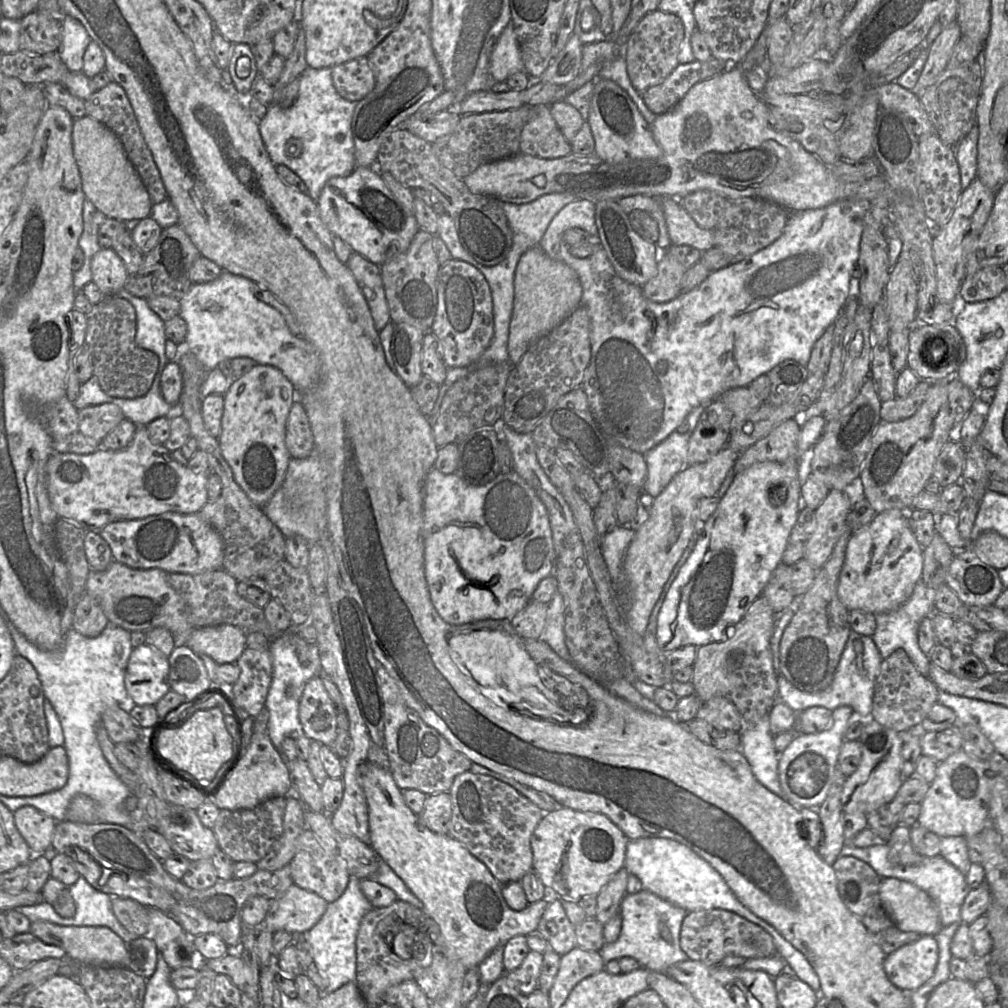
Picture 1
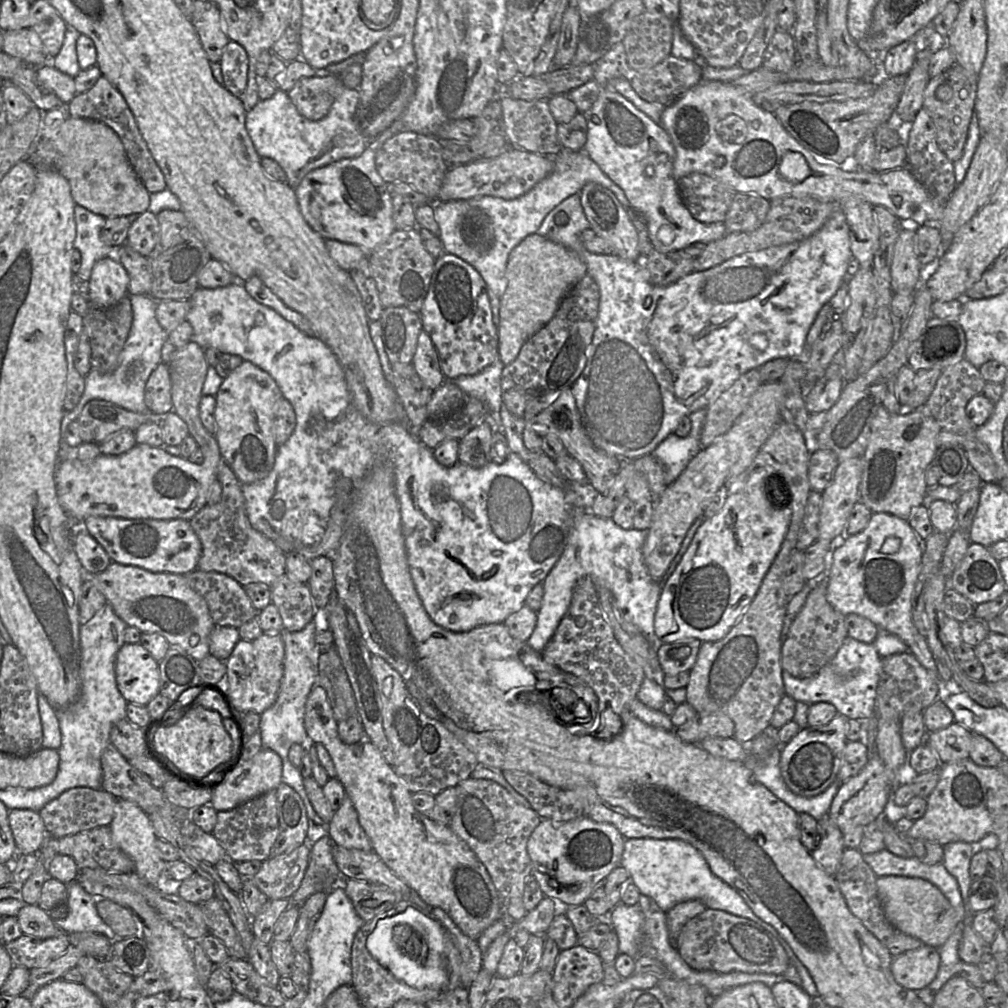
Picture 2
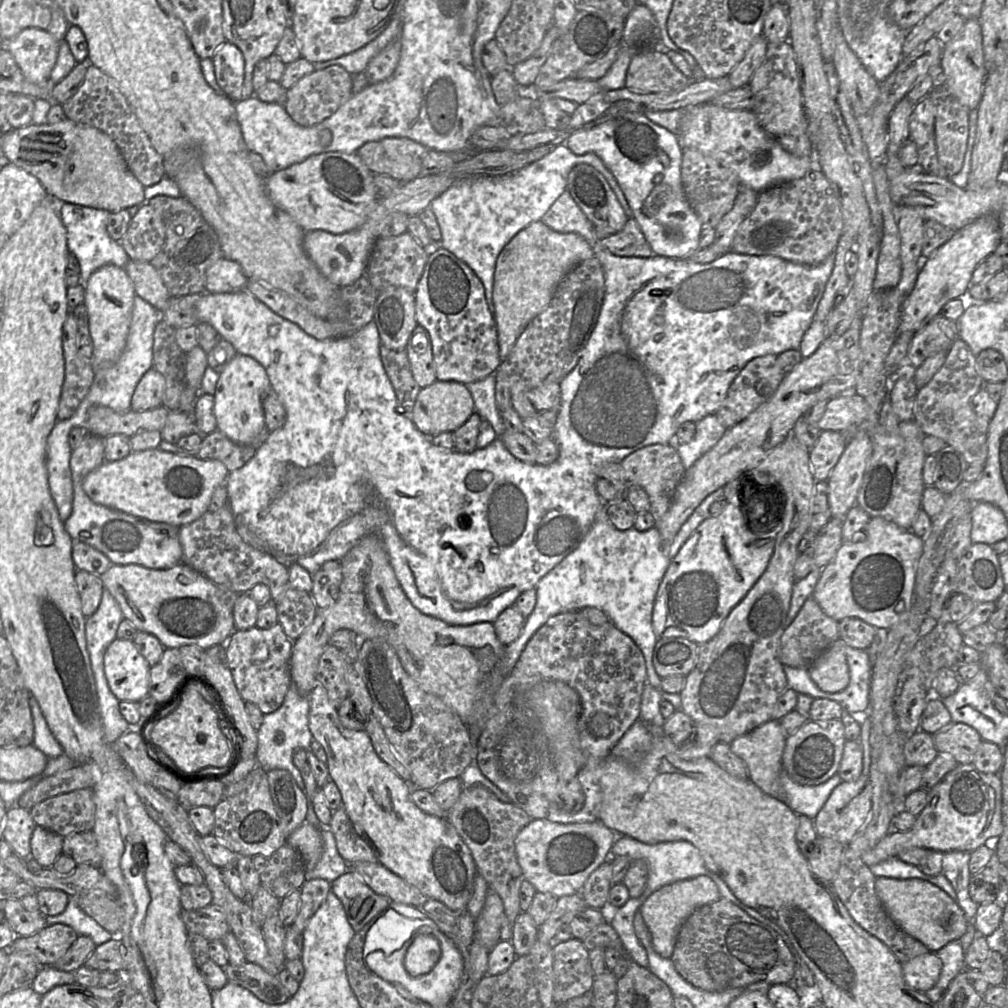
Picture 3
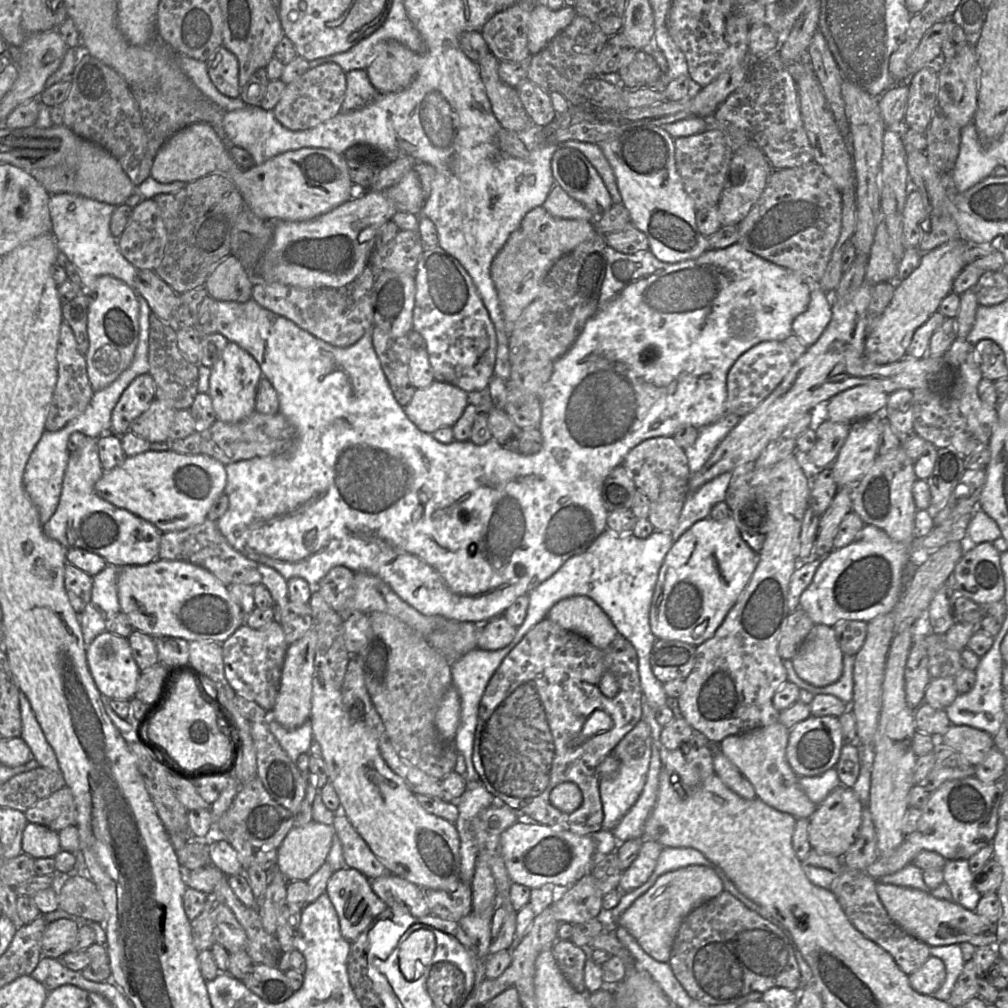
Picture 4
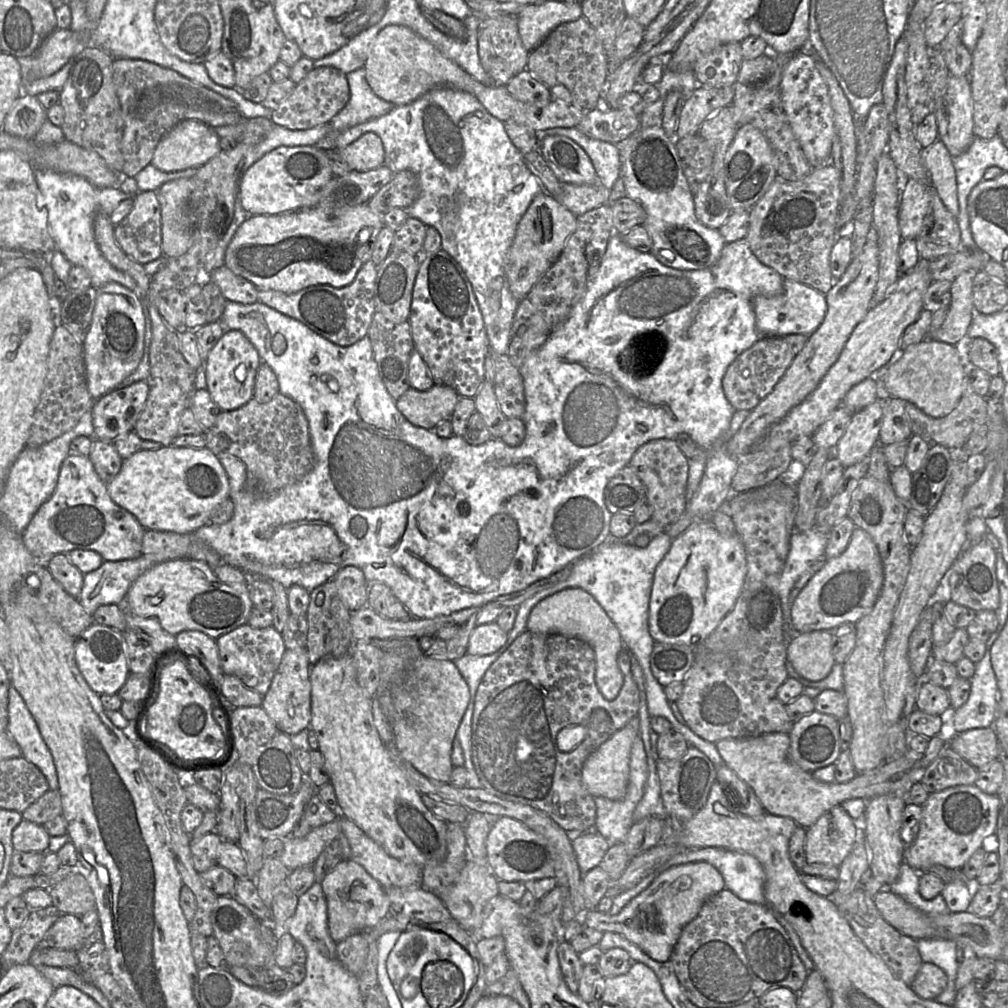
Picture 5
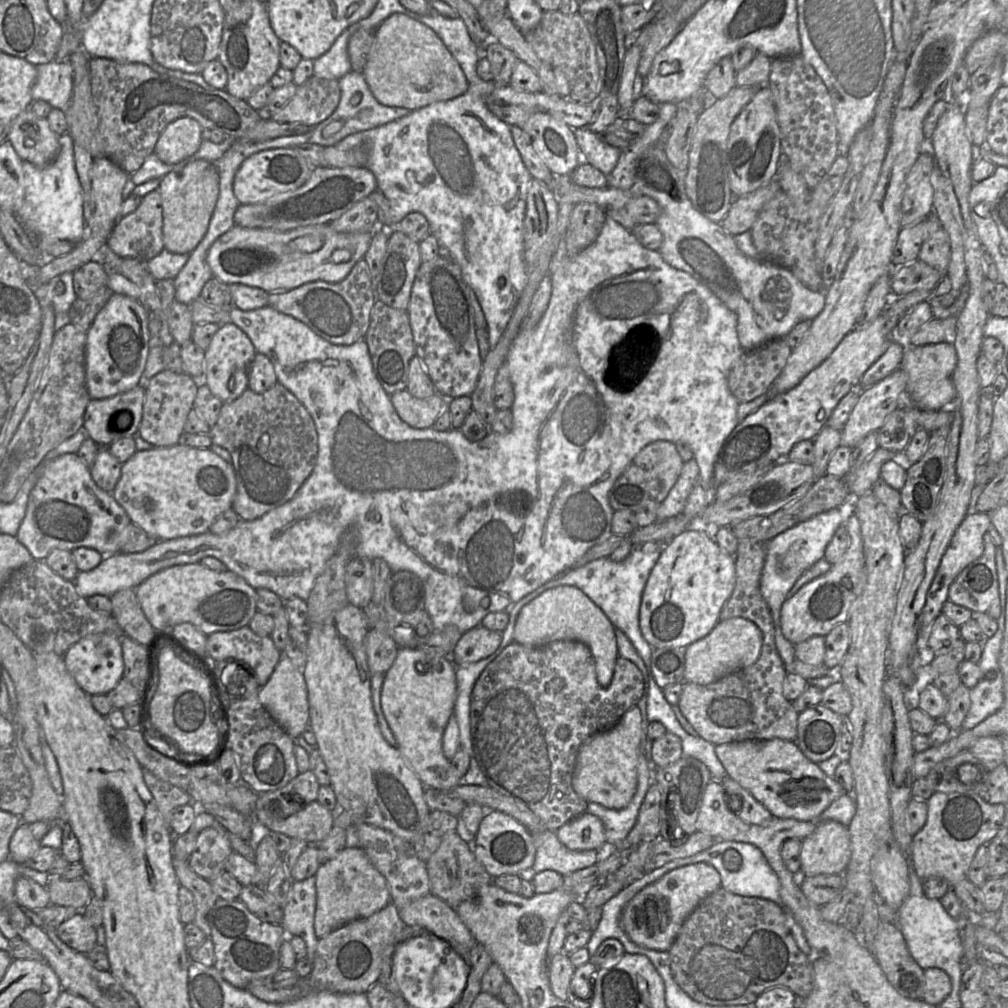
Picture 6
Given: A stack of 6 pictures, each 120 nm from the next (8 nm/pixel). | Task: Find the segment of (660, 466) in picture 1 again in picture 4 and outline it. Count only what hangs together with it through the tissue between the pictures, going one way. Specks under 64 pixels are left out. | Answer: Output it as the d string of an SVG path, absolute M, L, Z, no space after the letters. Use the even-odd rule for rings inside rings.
M725 414L718 421L699 429L695 443L684 450L691 475L702 468L718 445L740 422L741 418L735 414Z

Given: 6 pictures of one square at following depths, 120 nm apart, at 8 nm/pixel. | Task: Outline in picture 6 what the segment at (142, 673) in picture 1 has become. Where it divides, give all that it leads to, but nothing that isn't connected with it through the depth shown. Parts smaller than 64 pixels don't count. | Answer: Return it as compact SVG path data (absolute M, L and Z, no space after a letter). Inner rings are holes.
M114 633L92 634L80 639L63 654L63 659L69 673L88 695L106 695L123 677L121 642Z

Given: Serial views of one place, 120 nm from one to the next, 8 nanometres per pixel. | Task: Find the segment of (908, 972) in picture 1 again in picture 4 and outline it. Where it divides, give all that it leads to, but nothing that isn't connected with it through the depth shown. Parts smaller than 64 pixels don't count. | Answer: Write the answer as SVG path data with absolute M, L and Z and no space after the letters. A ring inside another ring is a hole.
M930 955L920 968L908 976L910 985L915 991L933 995L943 985L946 969L941 959Z

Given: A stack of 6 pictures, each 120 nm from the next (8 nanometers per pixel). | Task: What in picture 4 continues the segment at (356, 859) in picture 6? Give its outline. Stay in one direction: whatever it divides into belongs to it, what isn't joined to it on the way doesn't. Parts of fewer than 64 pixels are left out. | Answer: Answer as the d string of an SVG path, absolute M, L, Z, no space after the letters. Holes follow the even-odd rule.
M349 867L332 873L327 883L326 894L337 912L341 934L349 942L356 940L378 915L389 909L386 903L372 890L370 879L358 870Z

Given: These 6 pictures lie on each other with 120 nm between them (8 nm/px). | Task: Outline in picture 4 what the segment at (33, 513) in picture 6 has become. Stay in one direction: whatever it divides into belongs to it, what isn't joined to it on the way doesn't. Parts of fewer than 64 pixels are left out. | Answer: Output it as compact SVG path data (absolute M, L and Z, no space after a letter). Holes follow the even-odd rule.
M85 437L82 445L70 453L56 511L43 524L43 531L66 549L80 548L103 557L107 564L125 567L145 565L158 558L162 531L136 514L116 507L95 493L94 485L102 477L97 438Z

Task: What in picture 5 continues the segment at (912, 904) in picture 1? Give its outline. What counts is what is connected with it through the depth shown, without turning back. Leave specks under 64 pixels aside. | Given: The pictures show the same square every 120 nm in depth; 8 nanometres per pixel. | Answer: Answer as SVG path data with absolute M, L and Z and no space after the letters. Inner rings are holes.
M889 888L880 890L875 895L874 902L882 917L891 926L915 940L929 938L948 939L955 941L956 944L971 946L978 958L988 958L996 961L1003 956L1002 931L998 922L991 918L979 917L971 911L948 912L937 915L927 914L906 902Z

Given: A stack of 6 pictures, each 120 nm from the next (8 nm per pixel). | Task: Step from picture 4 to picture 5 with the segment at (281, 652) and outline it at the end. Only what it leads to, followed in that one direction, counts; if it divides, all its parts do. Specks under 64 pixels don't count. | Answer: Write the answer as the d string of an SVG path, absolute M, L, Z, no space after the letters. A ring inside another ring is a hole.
M245 623L219 636L216 644L223 673L238 677L247 687L264 696L286 651L282 633L273 626L254 628Z

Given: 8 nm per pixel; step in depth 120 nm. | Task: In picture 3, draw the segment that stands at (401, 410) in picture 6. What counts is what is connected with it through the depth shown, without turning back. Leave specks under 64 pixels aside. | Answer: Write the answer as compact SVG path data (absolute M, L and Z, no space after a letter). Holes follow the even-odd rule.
M436 380L420 389L410 418L419 431L428 437L433 437L442 432L453 432L463 425L474 411L473 398L465 384Z

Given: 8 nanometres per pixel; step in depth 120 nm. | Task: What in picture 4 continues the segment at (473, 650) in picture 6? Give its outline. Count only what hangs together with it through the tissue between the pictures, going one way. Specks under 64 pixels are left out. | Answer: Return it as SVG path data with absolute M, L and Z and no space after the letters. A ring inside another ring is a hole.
M499 616L479 625L476 637L477 648L496 651L506 647L514 638L517 628L504 616Z

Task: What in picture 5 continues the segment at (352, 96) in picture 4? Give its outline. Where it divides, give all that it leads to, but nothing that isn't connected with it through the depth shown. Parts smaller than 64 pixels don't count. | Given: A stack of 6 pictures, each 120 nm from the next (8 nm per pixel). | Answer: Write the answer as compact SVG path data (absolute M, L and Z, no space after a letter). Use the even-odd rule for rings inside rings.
M363 67L346 74L346 77L350 91L349 100L344 108L327 123L332 134L317 143L315 147L318 149L334 149L336 134L385 115L396 106L382 100L372 91Z

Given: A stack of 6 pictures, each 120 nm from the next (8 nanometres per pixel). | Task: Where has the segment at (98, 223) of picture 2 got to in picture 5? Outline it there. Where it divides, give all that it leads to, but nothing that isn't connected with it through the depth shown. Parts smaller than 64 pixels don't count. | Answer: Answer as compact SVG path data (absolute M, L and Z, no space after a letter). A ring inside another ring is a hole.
M35 169L35 179L47 209L47 223L57 250L49 255L49 262L58 279L68 287L68 276L72 265L87 270L91 286L99 288L109 282L119 283L137 292L136 282L126 273L116 269L101 253L94 236L94 218L97 213L111 215L124 200L134 198L120 188L98 188L86 178L69 173Z

